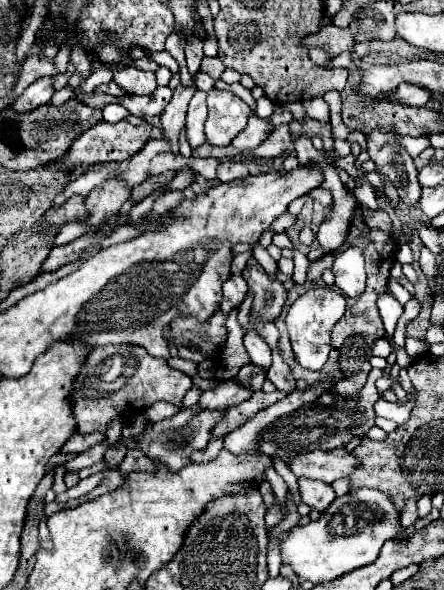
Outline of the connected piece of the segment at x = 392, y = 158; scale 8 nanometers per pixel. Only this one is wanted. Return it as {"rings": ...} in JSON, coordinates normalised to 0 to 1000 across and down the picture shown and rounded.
{"rings":[[[838,222],[829,229],[829,259],[833,269],[896,320],[901,341],[914,347],[932,347],[946,337],[946,310],[937,303],[937,280],[919,256],[901,249],[887,236],[887,225]]]}

